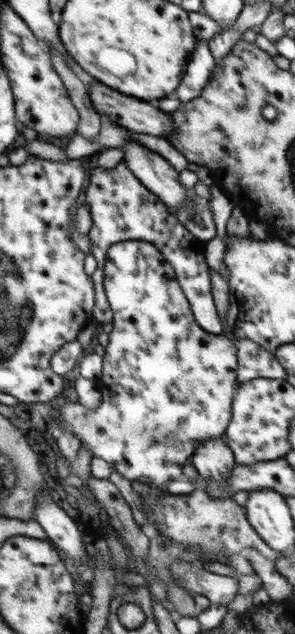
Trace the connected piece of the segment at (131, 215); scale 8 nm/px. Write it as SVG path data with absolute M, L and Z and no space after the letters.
M124 160L118 162L118 165L112 169L94 168L85 196L84 204L89 207L93 219L89 231L91 254L97 259L96 271L91 275L95 289L95 307L92 311L92 318L102 325L105 322L111 323L113 319L103 284L103 268L108 248L118 242L140 240L153 243L170 262L176 272L180 288L190 303L198 326L208 333L222 334L222 323L220 323L211 292L210 268L204 258L206 242L196 239L170 212L167 205L138 181Z

